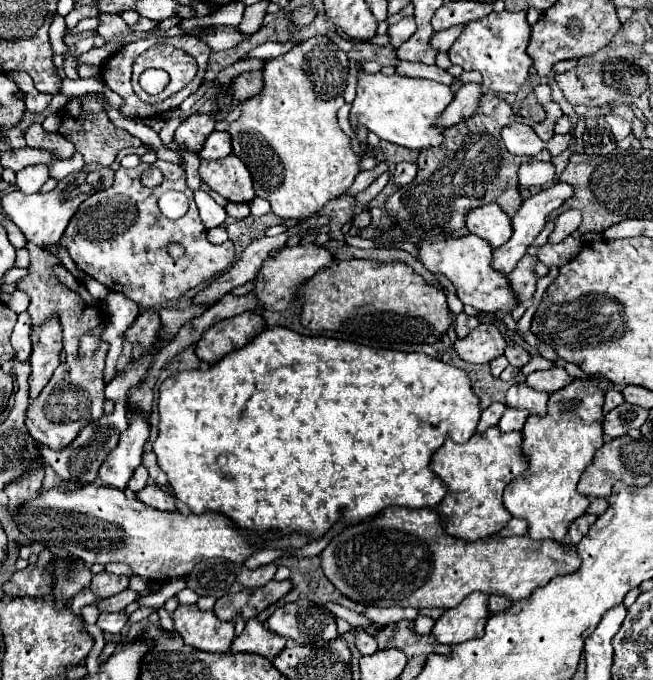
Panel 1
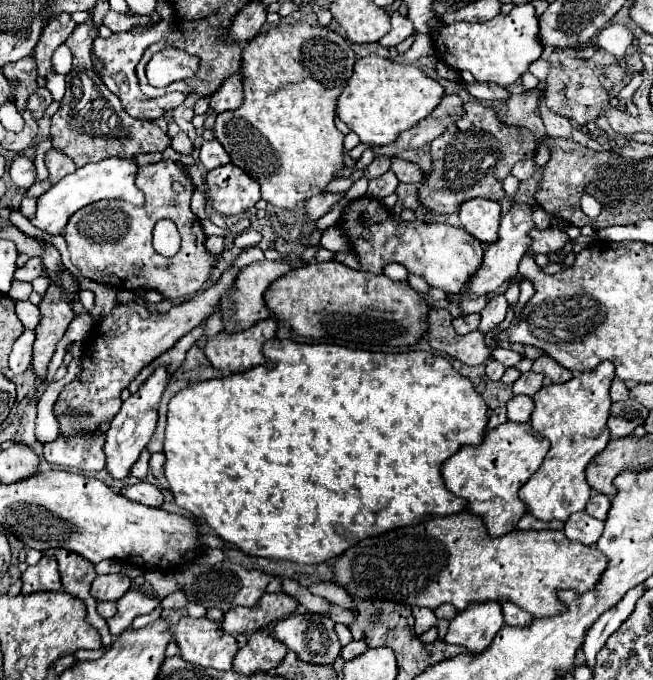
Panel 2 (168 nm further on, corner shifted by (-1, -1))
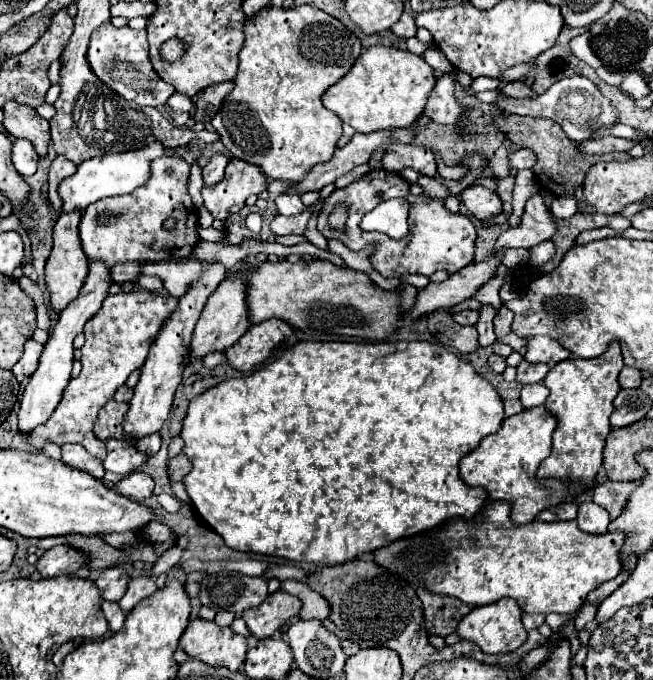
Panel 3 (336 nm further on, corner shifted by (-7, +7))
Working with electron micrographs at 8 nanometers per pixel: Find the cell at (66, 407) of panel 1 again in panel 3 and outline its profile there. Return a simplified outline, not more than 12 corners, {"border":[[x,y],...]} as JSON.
{"border":[[65,444],[61,460],[103,480],[103,464],[79,444]]}

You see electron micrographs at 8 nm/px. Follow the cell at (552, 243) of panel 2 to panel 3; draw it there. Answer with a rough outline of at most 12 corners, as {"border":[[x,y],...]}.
{"border":[[541,194],[525,204],[523,222],[495,242],[533,248],[551,240],[555,224]]}

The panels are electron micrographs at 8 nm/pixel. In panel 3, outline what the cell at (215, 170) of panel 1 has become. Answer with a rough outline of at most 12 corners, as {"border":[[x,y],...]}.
{"border":[[231,158],[225,178],[203,188],[213,218],[239,212],[267,190],[261,168]]}

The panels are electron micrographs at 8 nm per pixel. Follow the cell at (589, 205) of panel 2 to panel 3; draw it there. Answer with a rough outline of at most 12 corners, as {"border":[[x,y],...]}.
{"border":[[575,196],[556,197],[551,212],[557,218],[574,215]]}

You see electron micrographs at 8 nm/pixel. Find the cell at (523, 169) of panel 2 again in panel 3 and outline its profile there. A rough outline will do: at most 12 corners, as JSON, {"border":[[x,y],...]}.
{"border":[[519,148],[509,154],[509,166],[515,170],[533,168],[537,156]]}

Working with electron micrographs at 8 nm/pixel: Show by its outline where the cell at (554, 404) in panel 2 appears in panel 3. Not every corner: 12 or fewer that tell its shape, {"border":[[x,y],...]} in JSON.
{"border":[[619,342],[555,364],[539,476],[591,486],[619,392]]}

